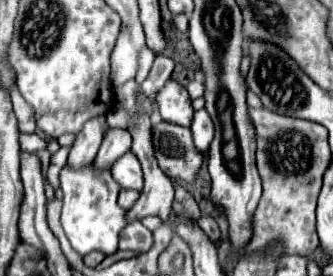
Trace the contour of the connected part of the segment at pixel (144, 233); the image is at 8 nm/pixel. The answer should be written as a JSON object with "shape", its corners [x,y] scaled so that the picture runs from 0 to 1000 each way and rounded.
{"shape":[[[396,804],[360,841],[360,906],[396,906],[396,913],[444,913],[462,884],[462,855],[444,826],[432,826],[420,804]]]}

